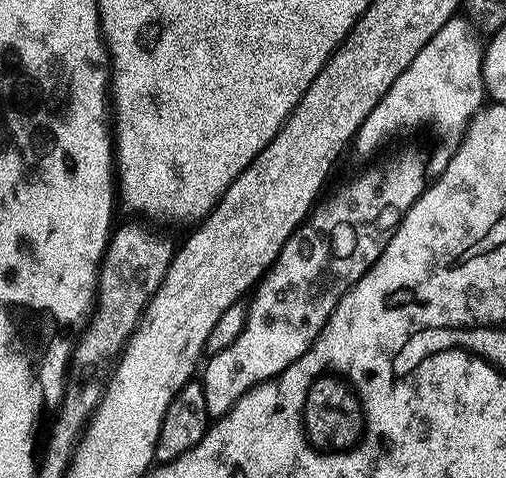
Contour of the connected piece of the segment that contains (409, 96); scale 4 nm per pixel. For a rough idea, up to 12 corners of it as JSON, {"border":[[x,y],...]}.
{"border":[[468,18],[443,25],[367,117],[377,151],[433,127],[442,175],[487,103],[485,47]]}

